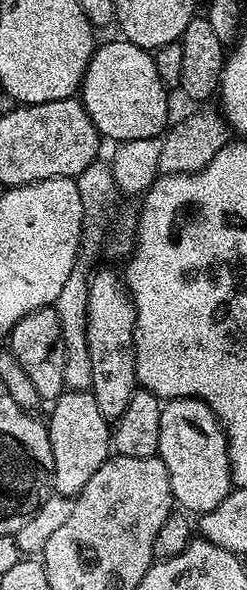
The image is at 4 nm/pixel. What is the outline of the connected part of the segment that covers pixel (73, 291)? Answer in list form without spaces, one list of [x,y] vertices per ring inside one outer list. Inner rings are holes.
[[[98,156],[78,175],[76,187],[78,196],[82,196],[82,208],[84,209],[84,237],[80,239],[80,254],[76,258],[70,277],[66,279],[66,285],[55,302],[58,320],[62,324],[62,340],[66,344],[66,376],[64,385],[68,390],[91,391],[92,375],[90,369],[90,348],[86,344],[86,324],[88,323],[88,301],[90,300],[90,275],[93,273],[92,261],[108,234],[108,221],[116,210],[116,198],[118,191],[116,181],[112,175],[112,163]]]

